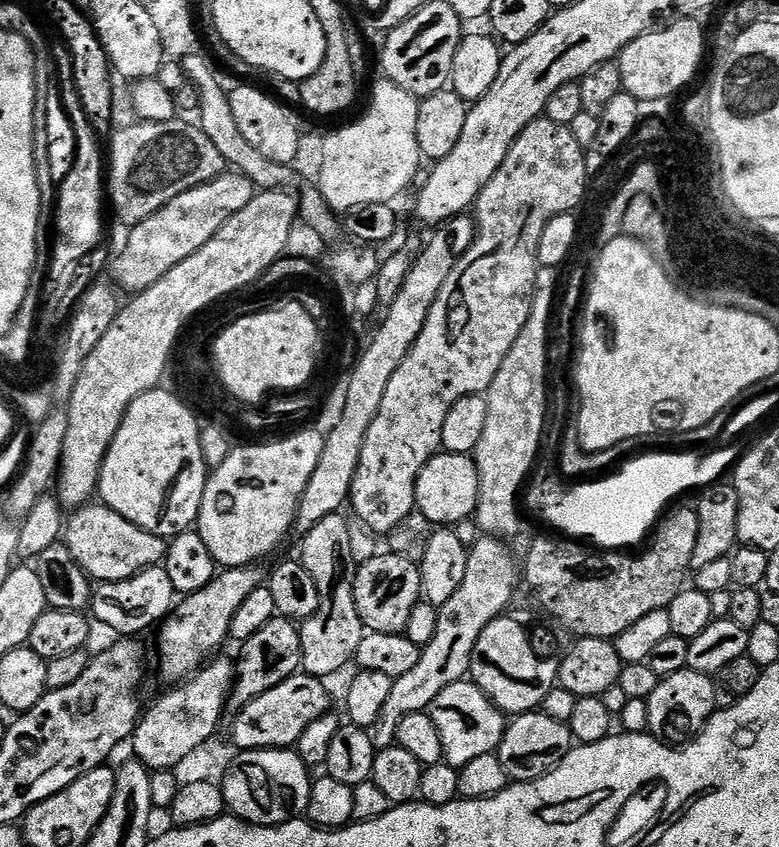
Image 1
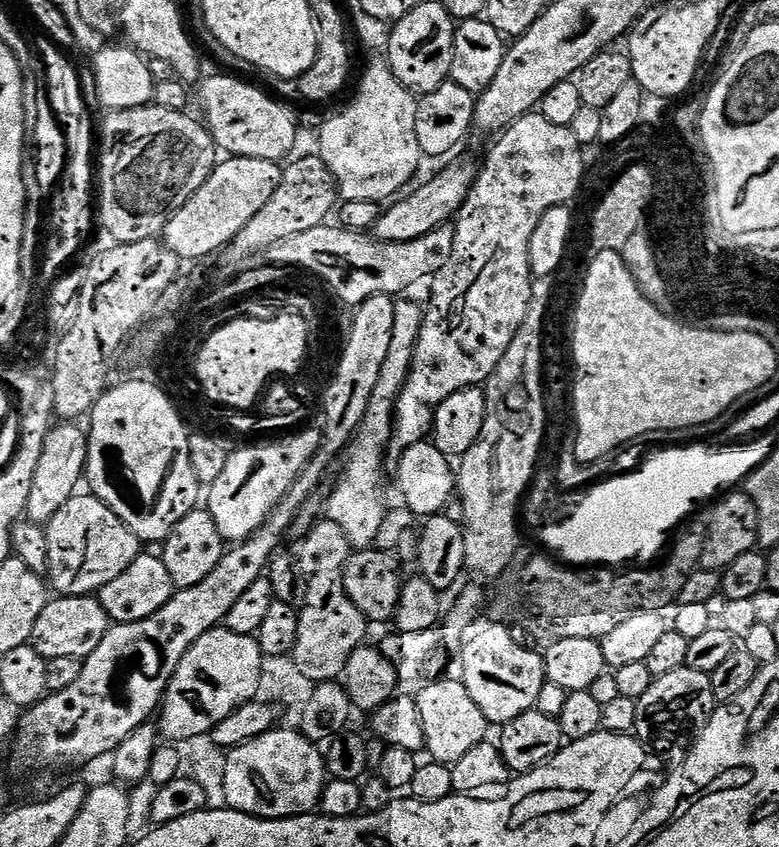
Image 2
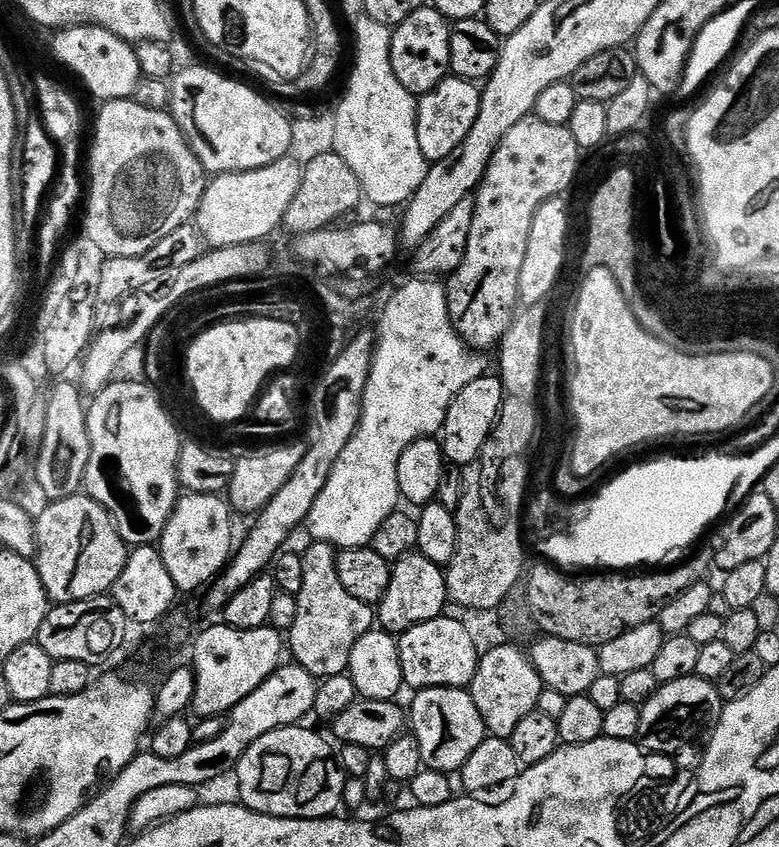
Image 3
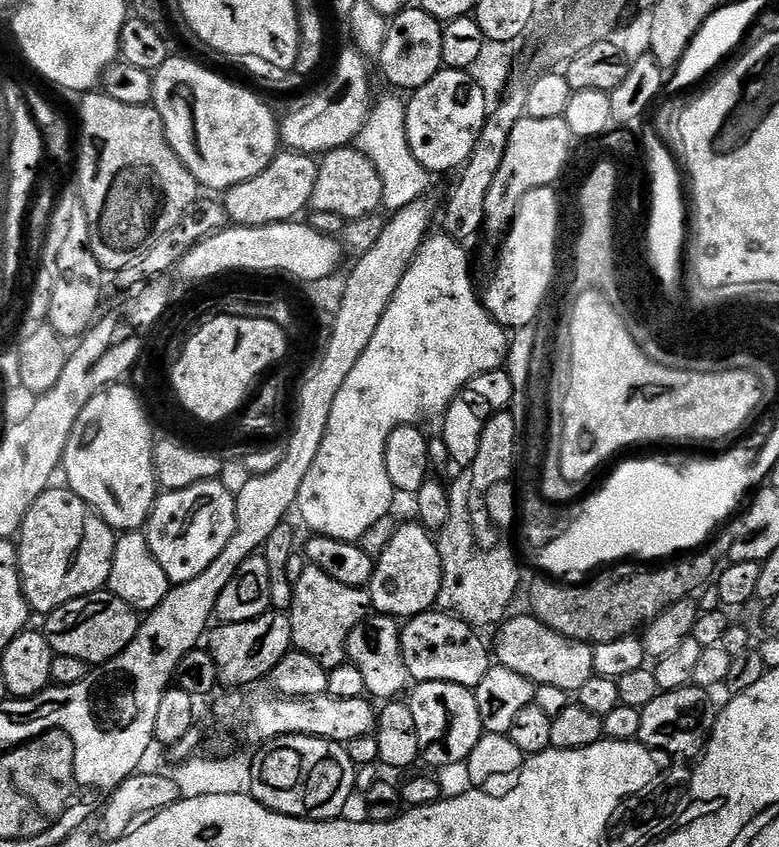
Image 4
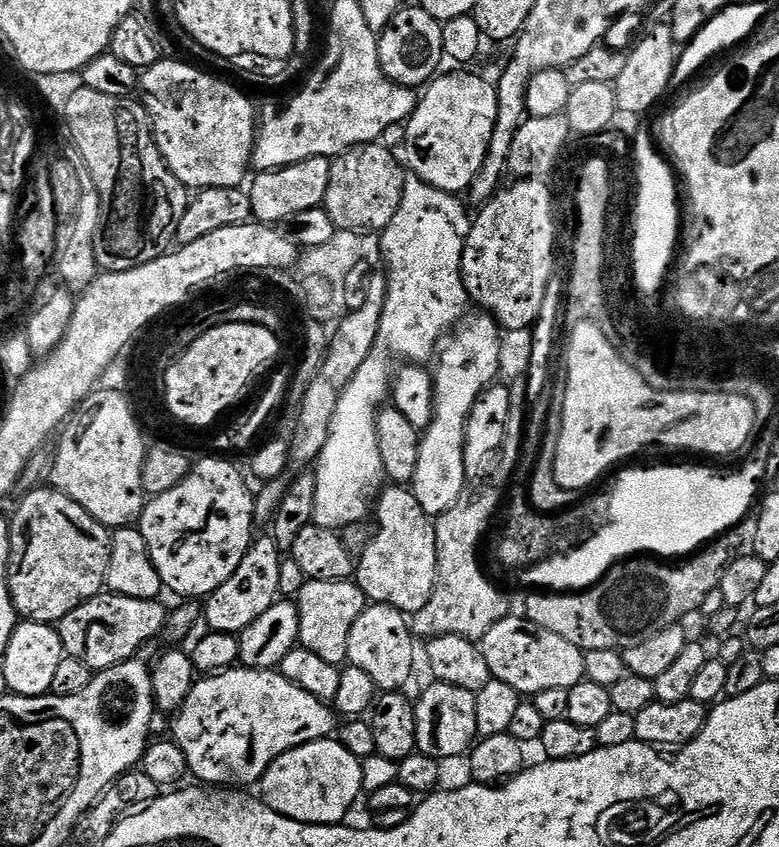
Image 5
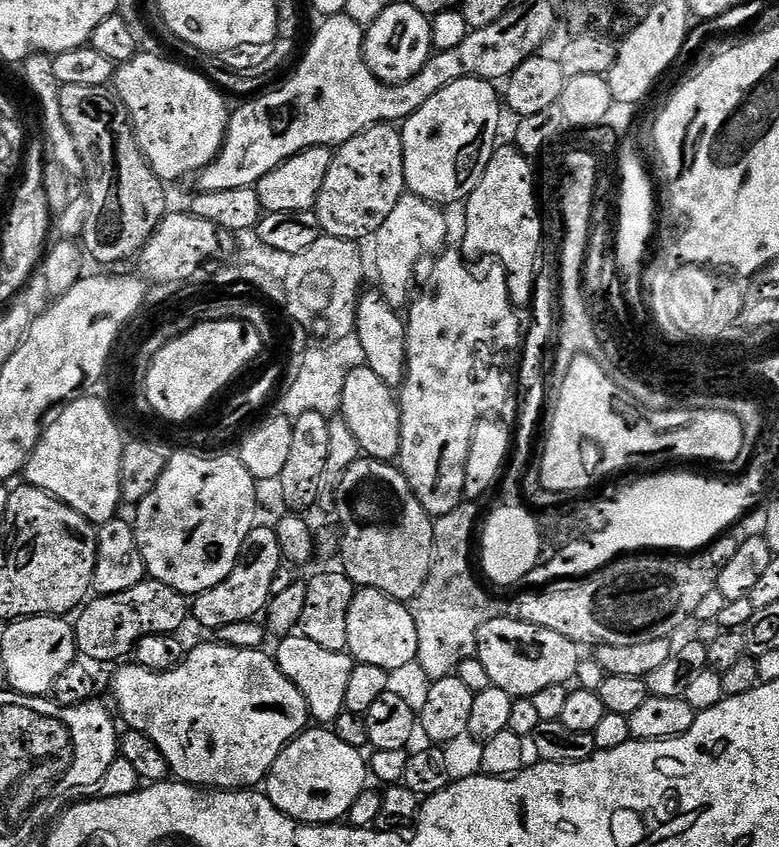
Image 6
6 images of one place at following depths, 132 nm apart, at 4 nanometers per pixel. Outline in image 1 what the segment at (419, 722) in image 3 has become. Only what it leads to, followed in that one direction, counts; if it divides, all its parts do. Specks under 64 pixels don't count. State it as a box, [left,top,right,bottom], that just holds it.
[430,679,506,769]

